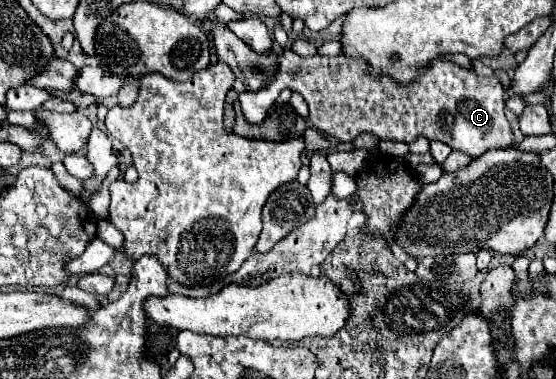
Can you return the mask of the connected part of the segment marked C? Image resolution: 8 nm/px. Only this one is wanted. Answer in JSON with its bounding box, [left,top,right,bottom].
[239,50,515,158]

